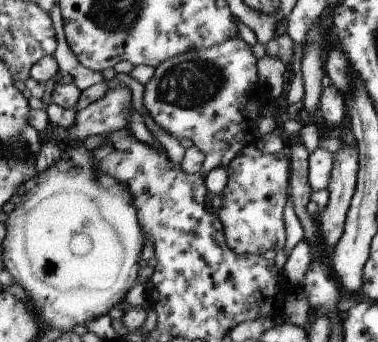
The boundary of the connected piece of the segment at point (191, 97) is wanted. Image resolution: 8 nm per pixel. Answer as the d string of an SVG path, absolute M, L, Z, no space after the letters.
M232 36L221 44L214 44L204 49L189 49L187 52L161 61L153 71L153 77L143 86L143 105L148 115L157 126L166 130L177 140L187 138L193 146L204 156L201 178L213 169L227 167L232 164L243 147L255 139L253 134L253 119L262 115L261 103L253 99L251 89L253 83L258 81L255 75L256 59L250 46L246 45L239 37Z

